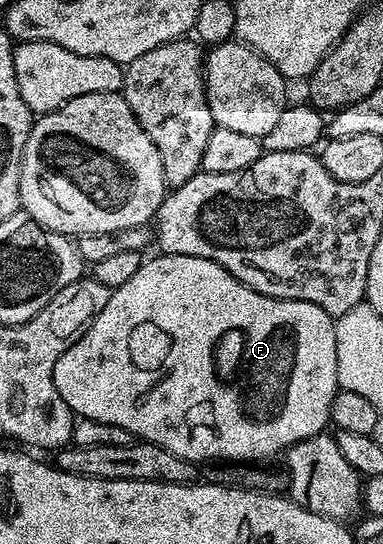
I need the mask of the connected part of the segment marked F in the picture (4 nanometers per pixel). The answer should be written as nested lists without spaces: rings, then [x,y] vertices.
[[[162,253],[143,260],[140,271],[128,279],[119,289],[113,290],[108,305],[96,315],[93,323],[74,345],[68,347],[55,365],[54,382],[64,403],[79,418],[96,423],[112,423],[112,427],[124,427],[140,441],[151,441],[154,445],[172,451],[195,463],[262,463],[265,457],[285,454],[290,446],[315,437],[330,425],[332,399],[338,392],[338,368],[336,367],[335,318],[331,317],[316,303],[303,301],[281,301],[268,295],[252,291],[240,279],[236,279],[220,263],[212,259],[200,259],[192,255]]]

